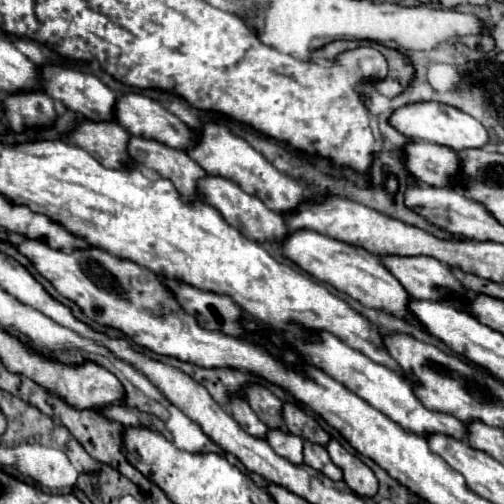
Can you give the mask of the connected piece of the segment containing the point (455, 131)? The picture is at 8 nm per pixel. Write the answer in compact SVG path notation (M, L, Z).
M414 103L414 105L400 107L392 113L390 125L396 127L402 135L406 135L410 139L422 139L428 143L446 145L456 151L484 147L488 143L488 131L484 129L484 125L480 121L476 121L474 117L466 115L464 111L444 105L444 103Z

